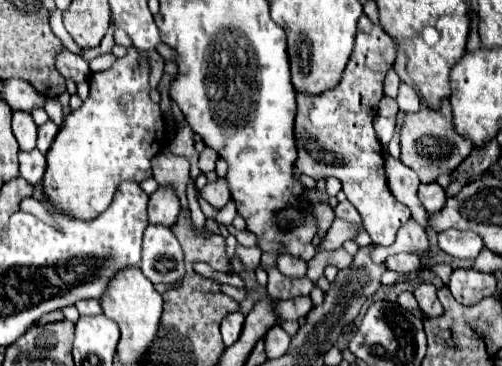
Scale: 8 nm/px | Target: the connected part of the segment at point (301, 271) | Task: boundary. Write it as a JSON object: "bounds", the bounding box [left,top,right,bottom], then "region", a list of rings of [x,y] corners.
{"bounds":[277,254,305,278],"region":[[[281,254],[277,258],[277,268],[281,270],[281,274],[285,276],[291,276],[291,278],[297,278],[297,276],[305,276],[305,260],[297,258],[297,256],[289,256],[289,254]]]}

